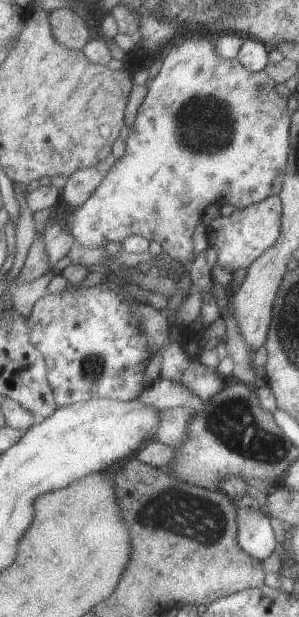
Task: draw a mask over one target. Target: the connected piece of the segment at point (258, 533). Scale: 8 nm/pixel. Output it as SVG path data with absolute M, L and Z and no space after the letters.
M256 505L235 509L238 546L252 558L264 560L277 546L266 515Z

